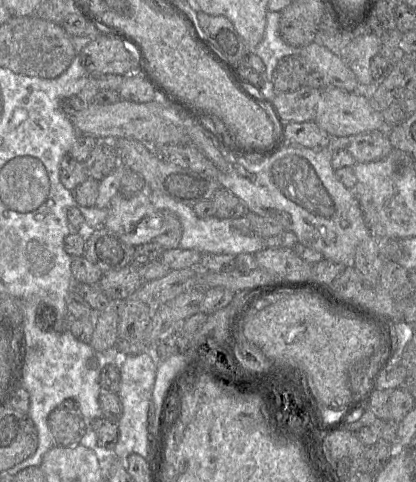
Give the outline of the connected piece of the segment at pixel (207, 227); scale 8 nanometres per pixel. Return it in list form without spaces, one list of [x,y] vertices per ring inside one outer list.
[[[150,192],[149,198],[159,210],[173,212],[180,220],[183,228],[179,248],[196,250],[202,254],[255,254],[264,248],[264,240],[251,229],[246,216],[235,219],[220,219],[217,217],[200,218],[193,207],[177,202],[161,192]]]

